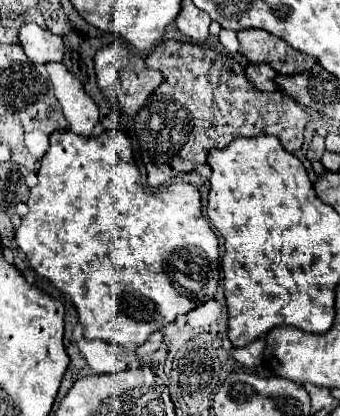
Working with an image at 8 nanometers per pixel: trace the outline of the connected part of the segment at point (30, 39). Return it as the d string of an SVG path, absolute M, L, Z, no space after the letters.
M24 23L20 27L20 43L26 51L28 59L34 63L50 63L50 61L62 61L66 47L62 37L50 33L48 29L38 27L36 23Z

